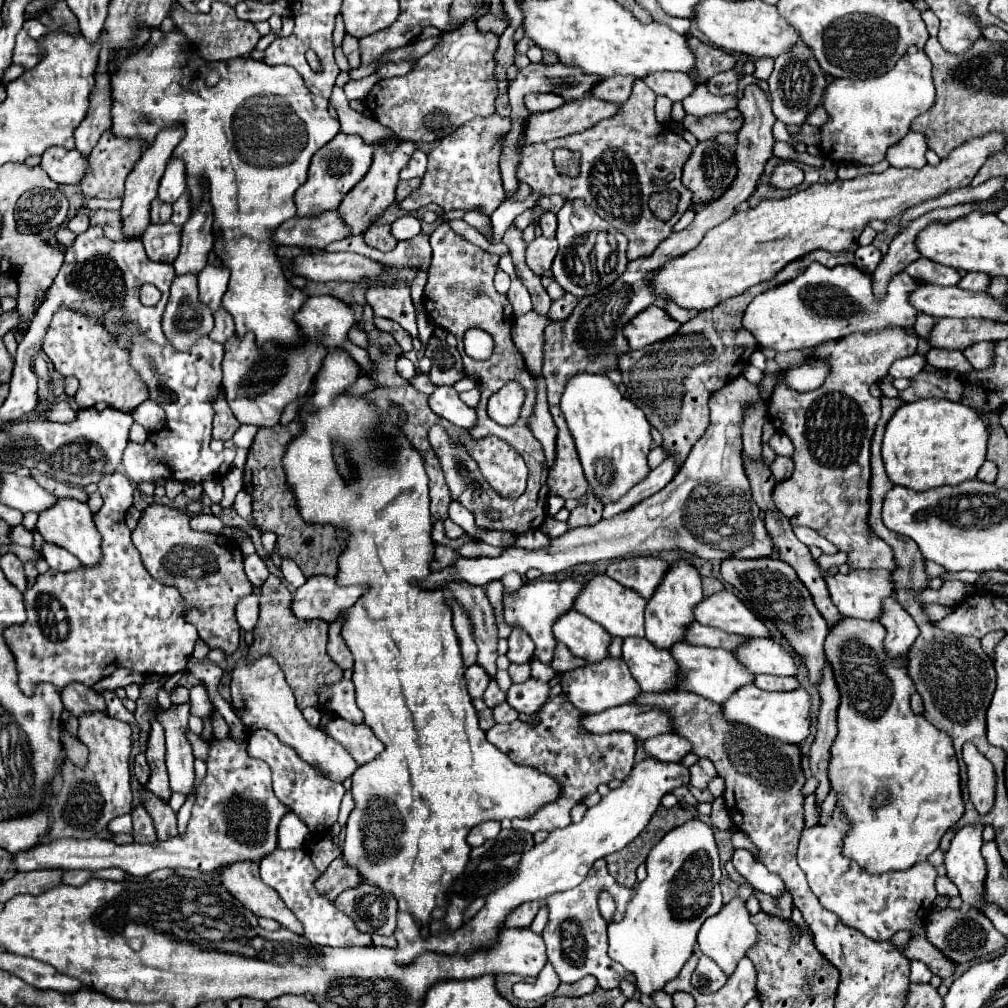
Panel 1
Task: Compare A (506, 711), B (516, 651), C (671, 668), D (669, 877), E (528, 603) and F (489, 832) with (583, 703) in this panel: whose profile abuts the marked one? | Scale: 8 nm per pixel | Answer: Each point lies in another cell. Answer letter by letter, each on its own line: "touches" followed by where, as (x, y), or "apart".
A: apart
B: apart
C: touches (631, 673)
D: apart
E: apart
F: apart

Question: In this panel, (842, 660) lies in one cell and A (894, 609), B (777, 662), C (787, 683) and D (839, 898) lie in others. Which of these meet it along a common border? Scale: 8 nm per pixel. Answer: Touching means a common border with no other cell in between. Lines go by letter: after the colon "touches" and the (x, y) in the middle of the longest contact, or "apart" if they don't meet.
A: touches (883, 645)
B: apart
C: apart
D: touches (857, 862)

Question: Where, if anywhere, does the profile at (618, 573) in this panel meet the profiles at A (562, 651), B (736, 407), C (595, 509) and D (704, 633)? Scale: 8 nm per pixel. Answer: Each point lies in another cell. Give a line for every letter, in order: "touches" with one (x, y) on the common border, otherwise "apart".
A: apart
B: touches (634, 556)
C: apart
D: apart

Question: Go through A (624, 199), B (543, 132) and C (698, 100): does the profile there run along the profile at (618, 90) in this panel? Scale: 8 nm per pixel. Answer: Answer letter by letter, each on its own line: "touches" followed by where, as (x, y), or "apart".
A: touches (631, 91)
B: touches (604, 100)
C: apart

